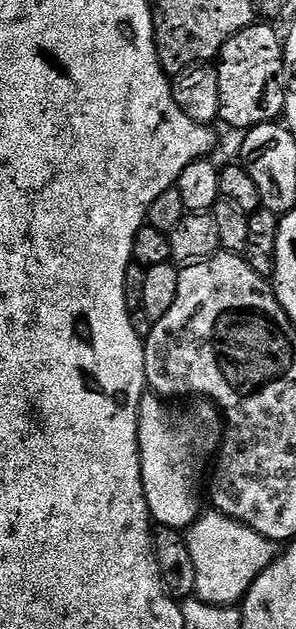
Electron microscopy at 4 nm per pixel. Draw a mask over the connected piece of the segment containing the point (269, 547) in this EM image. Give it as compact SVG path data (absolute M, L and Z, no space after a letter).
M205 512L184 531L185 543L195 563L195 594L212 606L236 607L246 592L255 584L279 550L270 538L259 536L249 526L237 522L225 514Z

